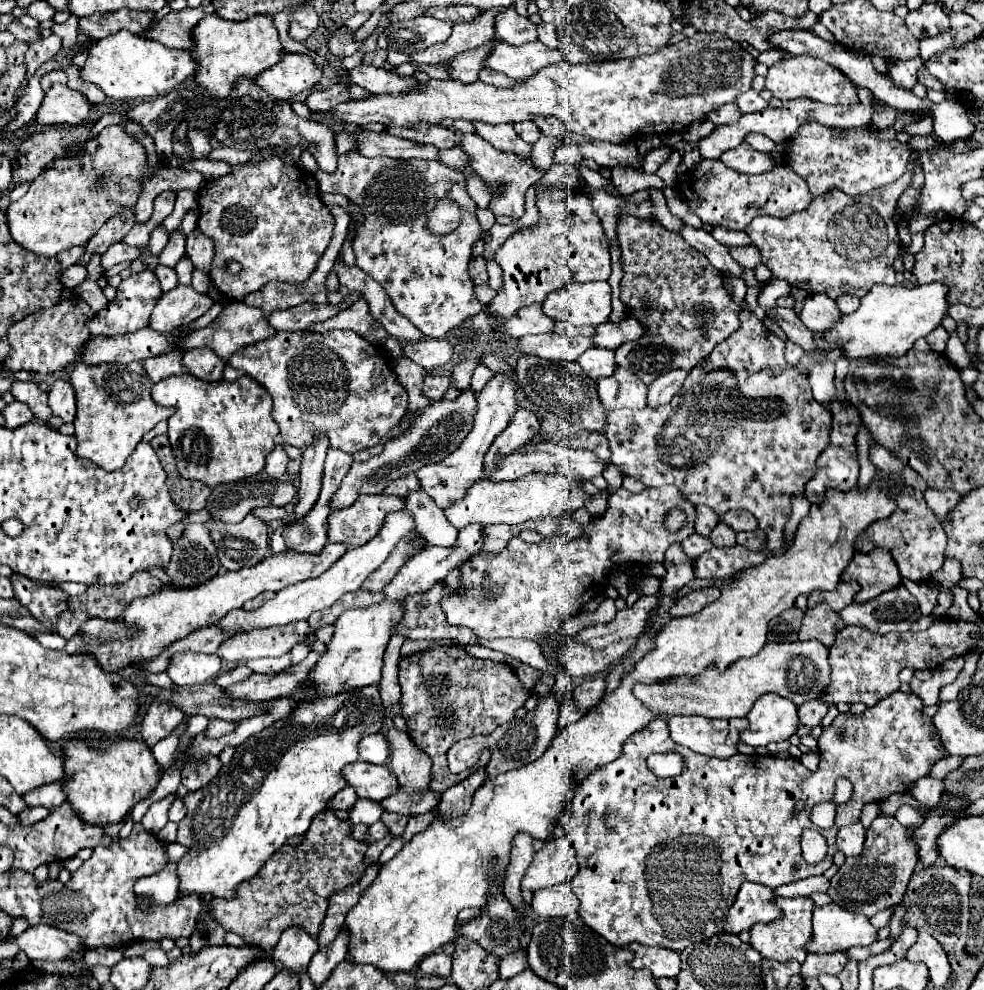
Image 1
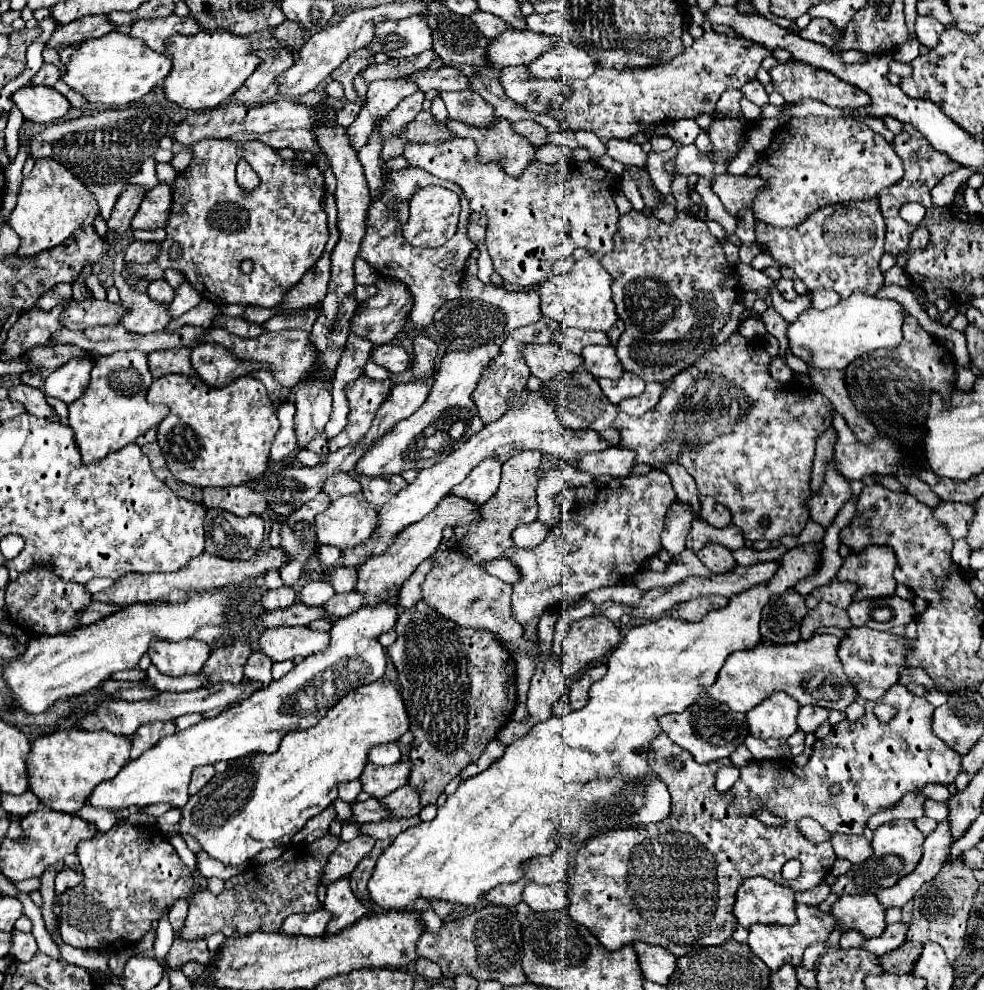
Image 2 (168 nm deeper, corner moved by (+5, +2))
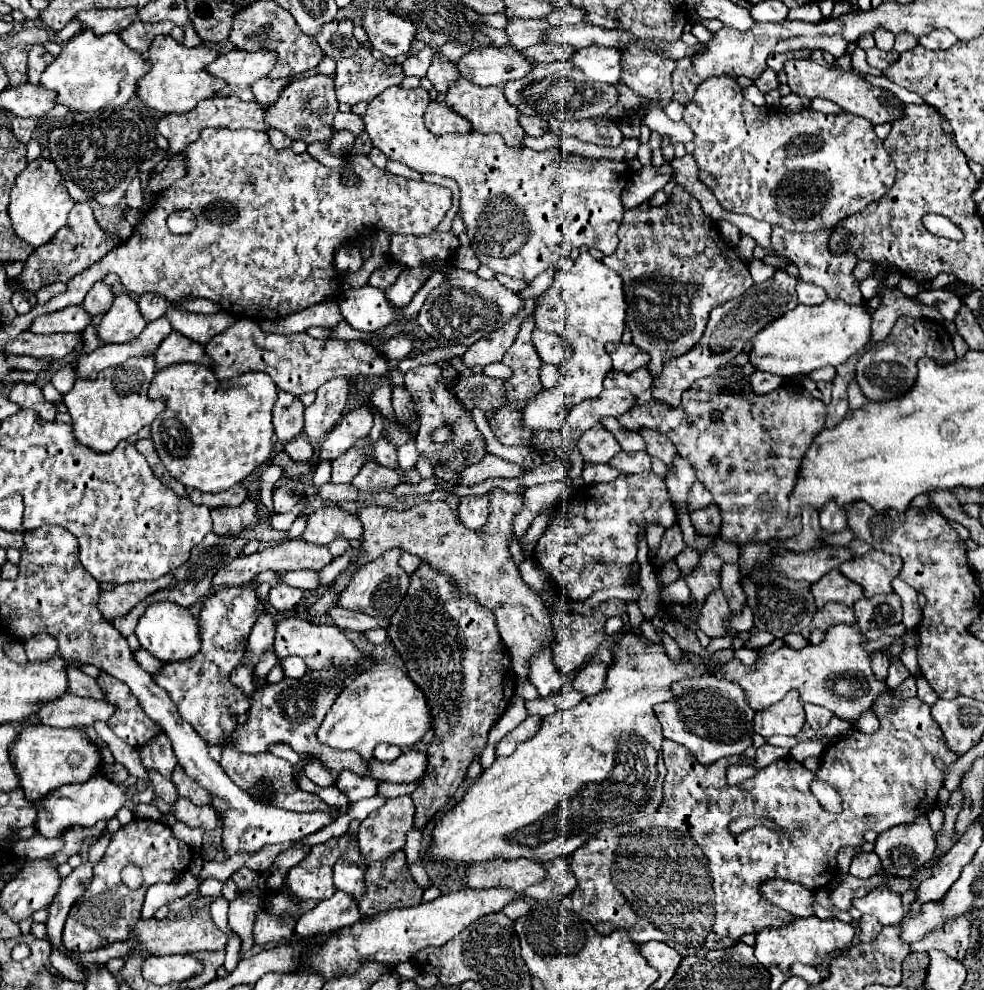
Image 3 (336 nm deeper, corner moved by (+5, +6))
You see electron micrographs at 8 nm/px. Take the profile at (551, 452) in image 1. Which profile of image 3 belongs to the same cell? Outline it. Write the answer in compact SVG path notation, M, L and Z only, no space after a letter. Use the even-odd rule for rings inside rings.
M620 451L608 465L616 467L622 473L642 473L652 469L652 457L646 451L636 451L636 453Z

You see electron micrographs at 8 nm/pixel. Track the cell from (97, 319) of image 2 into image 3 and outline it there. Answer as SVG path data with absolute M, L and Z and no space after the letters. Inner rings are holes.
M70 305L66 309L40 315L32 321L30 329L36 335L52 335L52 333L80 333L90 323L90 315L82 305Z

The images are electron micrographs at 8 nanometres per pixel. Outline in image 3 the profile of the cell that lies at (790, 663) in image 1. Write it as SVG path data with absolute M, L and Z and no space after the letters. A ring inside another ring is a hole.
M834 625L826 631L820 645L806 645L804 649L780 647L774 653L762 653L754 667L742 667L742 663L728 661L716 675L726 681L736 681L746 691L746 701L756 709L766 709L778 703L790 689L800 691L804 703L828 707L838 719L856 721L868 711L874 699L886 691L886 683L872 673L872 653L864 649L870 639L860 633L856 625Z

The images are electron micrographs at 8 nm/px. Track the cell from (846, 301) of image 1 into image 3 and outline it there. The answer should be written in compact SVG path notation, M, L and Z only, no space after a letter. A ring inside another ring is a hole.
M798 281L796 293L798 293L798 301L802 305L818 305L828 299L826 291L822 291L822 287L812 285L812 283L804 283L804 281Z

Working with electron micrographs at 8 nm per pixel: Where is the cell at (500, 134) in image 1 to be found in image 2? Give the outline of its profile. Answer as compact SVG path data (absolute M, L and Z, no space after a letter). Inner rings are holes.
M462 89L460 93L440 93L440 99L446 103L450 119L478 129L488 129L496 125L498 117L494 115L494 107L472 89Z

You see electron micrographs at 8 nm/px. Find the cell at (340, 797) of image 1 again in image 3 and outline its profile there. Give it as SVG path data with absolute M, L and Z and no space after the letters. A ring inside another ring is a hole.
M342 771L336 785L352 803L364 797L374 797L378 793L378 783L374 783L374 779L362 779L350 771Z

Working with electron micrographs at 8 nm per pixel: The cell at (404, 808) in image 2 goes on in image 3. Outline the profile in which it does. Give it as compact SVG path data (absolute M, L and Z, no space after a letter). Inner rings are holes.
M408 795L404 797L396 797L396 799L388 799L384 807L372 811L358 829L358 847L360 847L360 859L362 865L372 865L376 861L384 861L390 855L394 855L396 851L402 851L406 845L406 833L412 829L412 821L414 821L414 803Z

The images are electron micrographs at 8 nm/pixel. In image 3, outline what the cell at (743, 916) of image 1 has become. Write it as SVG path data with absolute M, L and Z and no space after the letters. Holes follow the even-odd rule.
M770 881L760 887L762 897L780 909L792 913L794 917L814 915L814 891L792 881Z

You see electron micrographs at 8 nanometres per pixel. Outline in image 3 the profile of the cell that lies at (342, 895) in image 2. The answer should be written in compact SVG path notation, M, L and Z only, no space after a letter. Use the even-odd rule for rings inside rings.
M338 859L334 863L334 885L336 885L336 889L342 889L342 891L354 895L354 899L358 901L362 897L362 891L366 891L364 873L366 873L366 867Z

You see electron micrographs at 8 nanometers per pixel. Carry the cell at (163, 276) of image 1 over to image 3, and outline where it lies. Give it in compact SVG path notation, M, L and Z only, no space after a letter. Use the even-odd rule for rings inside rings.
M142 295L138 297L138 311L146 321L154 321L164 315L168 303L158 295Z

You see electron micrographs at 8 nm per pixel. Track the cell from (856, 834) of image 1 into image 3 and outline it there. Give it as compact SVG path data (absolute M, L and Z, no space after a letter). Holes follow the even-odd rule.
M858 853L850 865L850 875L858 879L870 879L880 871L882 871L882 863L876 853Z

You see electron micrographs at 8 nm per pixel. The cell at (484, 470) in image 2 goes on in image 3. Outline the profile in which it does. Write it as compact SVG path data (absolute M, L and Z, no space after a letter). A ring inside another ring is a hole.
M460 497L460 521L470 531L482 531L488 521L488 497Z

